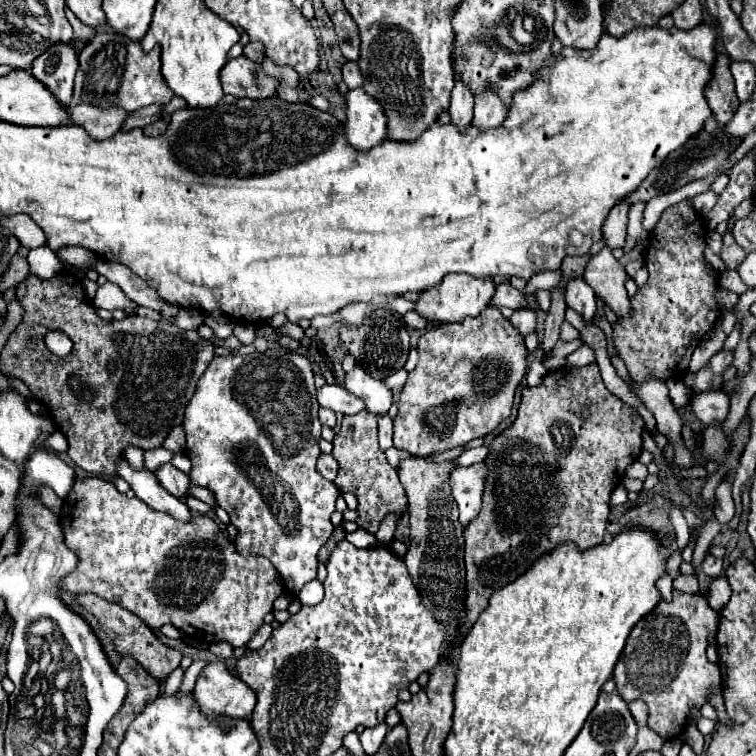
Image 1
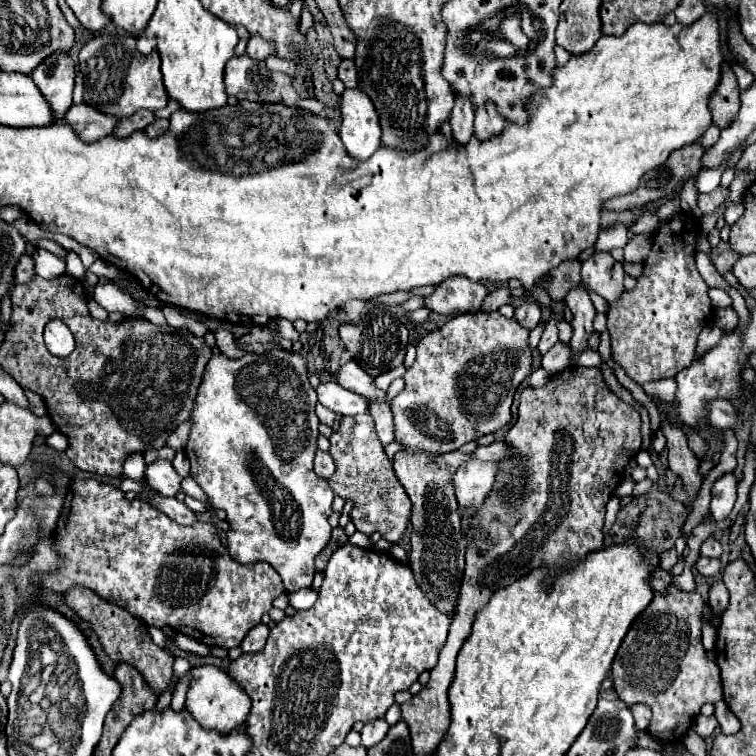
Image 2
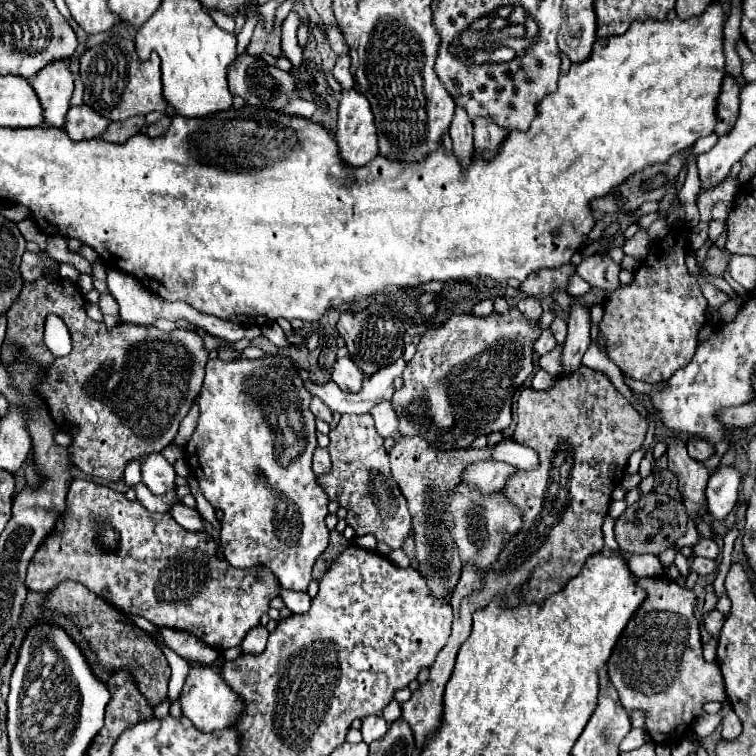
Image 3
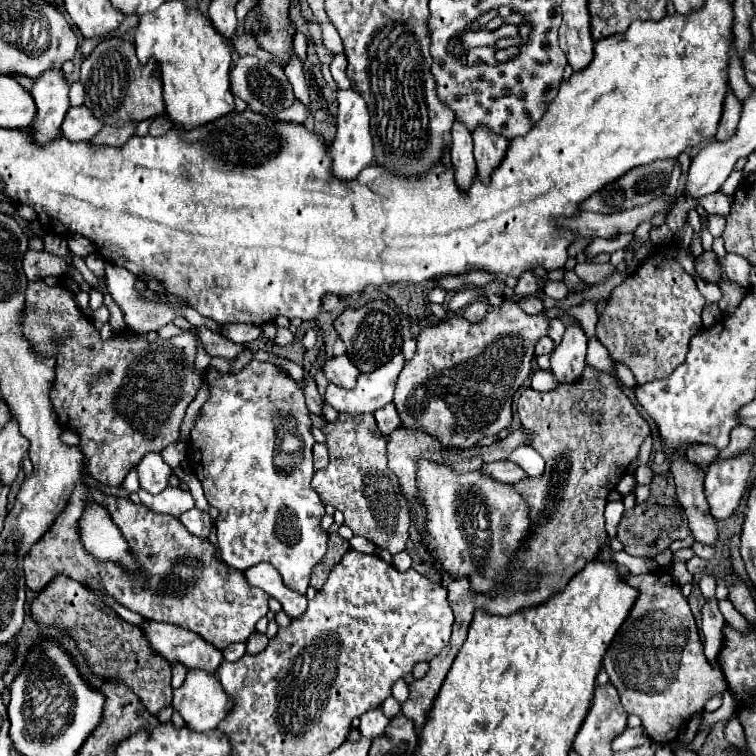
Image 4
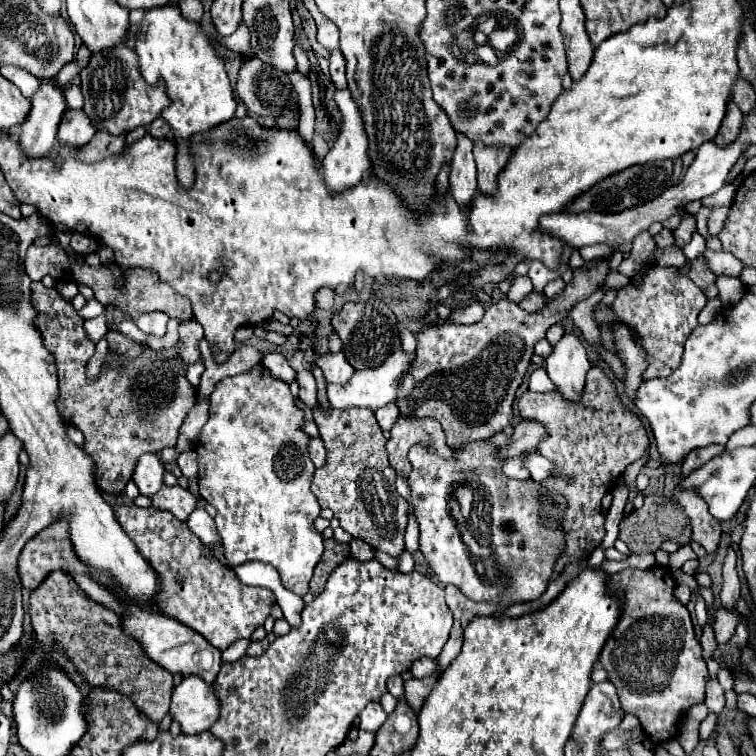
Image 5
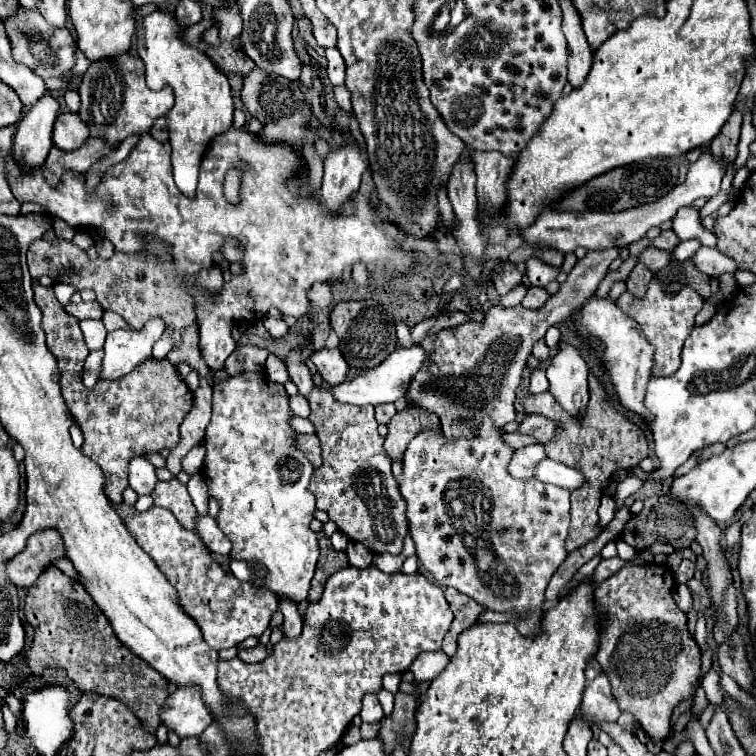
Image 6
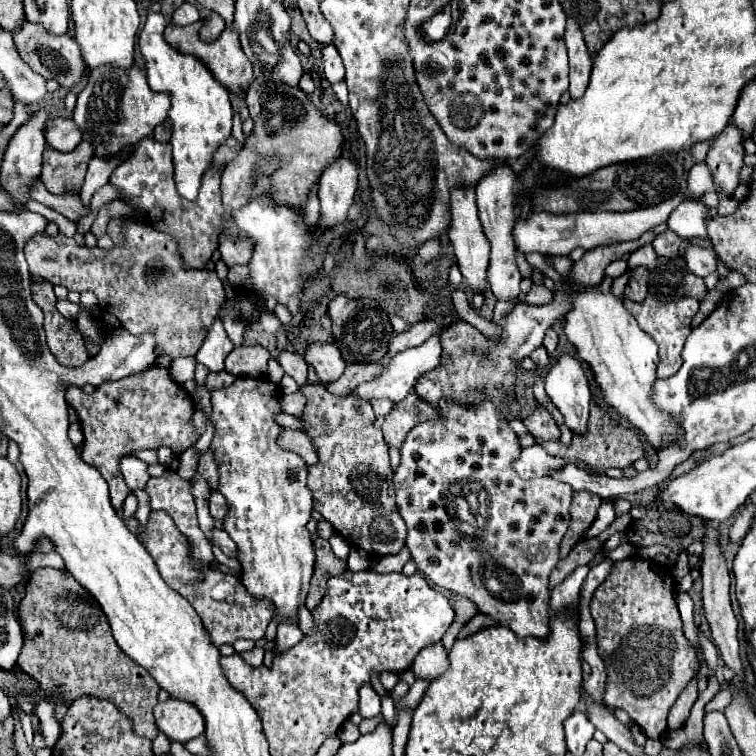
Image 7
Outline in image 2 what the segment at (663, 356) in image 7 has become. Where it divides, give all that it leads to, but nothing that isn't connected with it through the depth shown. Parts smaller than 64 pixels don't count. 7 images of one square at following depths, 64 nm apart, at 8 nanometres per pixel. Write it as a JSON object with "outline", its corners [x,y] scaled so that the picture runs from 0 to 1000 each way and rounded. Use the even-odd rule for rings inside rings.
{"outline":[[[905,280],[876,291],[862,315],[860,339],[852,347],[852,362],[841,381],[825,386],[815,402],[807,402],[804,439],[810,450],[810,474],[844,505],[892,500],[918,476],[923,442],[944,426],[944,407],[937,384],[921,354],[921,320],[926,296]]]}

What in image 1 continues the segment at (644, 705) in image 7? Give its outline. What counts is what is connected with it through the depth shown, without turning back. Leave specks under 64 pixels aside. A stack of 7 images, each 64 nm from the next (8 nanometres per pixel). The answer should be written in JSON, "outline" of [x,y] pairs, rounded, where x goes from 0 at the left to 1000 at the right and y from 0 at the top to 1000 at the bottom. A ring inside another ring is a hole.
{"outline":[[[892,780],[892,794],[881,796],[876,794],[857,815],[852,815],[839,833],[831,841],[831,849],[823,860],[820,873],[812,884],[812,902],[817,918],[833,929],[833,926],[852,926],[857,931],[857,963],[873,971],[878,979],[894,979],[910,958],[910,939],[915,934],[929,934],[934,929],[934,921],[952,907],[952,884],[947,878],[939,878],[934,870],[937,857],[937,841],[950,836],[950,810],[944,810],[929,786],[905,786]]]}

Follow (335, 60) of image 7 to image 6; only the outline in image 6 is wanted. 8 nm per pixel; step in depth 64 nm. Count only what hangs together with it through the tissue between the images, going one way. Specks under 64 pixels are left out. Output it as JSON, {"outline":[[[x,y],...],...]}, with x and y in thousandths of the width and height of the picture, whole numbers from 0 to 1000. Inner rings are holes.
{"outline":[[[434,63],[431,66],[431,79],[434,79],[434,103],[442,114],[455,111],[455,79],[447,69],[447,63]]]}

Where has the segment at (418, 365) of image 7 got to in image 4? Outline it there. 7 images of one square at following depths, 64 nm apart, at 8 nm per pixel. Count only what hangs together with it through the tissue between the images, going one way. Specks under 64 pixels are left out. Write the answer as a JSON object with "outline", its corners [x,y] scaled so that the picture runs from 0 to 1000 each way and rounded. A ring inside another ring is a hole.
{"outline":[[[526,468],[505,487],[497,487],[489,495],[476,495],[474,508],[466,516],[434,508],[429,529],[444,545],[495,545],[519,532],[524,500],[534,487],[534,479],[534,471]]]}

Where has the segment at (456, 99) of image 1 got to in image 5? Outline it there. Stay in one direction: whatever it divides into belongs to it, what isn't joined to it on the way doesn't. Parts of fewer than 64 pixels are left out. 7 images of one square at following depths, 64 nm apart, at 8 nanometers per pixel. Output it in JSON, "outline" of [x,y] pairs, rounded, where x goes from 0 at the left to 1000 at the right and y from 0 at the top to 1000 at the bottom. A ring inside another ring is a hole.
{"outline":[[[603,175],[606,193],[598,209],[598,228],[595,228],[595,254],[608,272],[624,267],[630,257],[630,214],[624,206],[624,185]]]}

